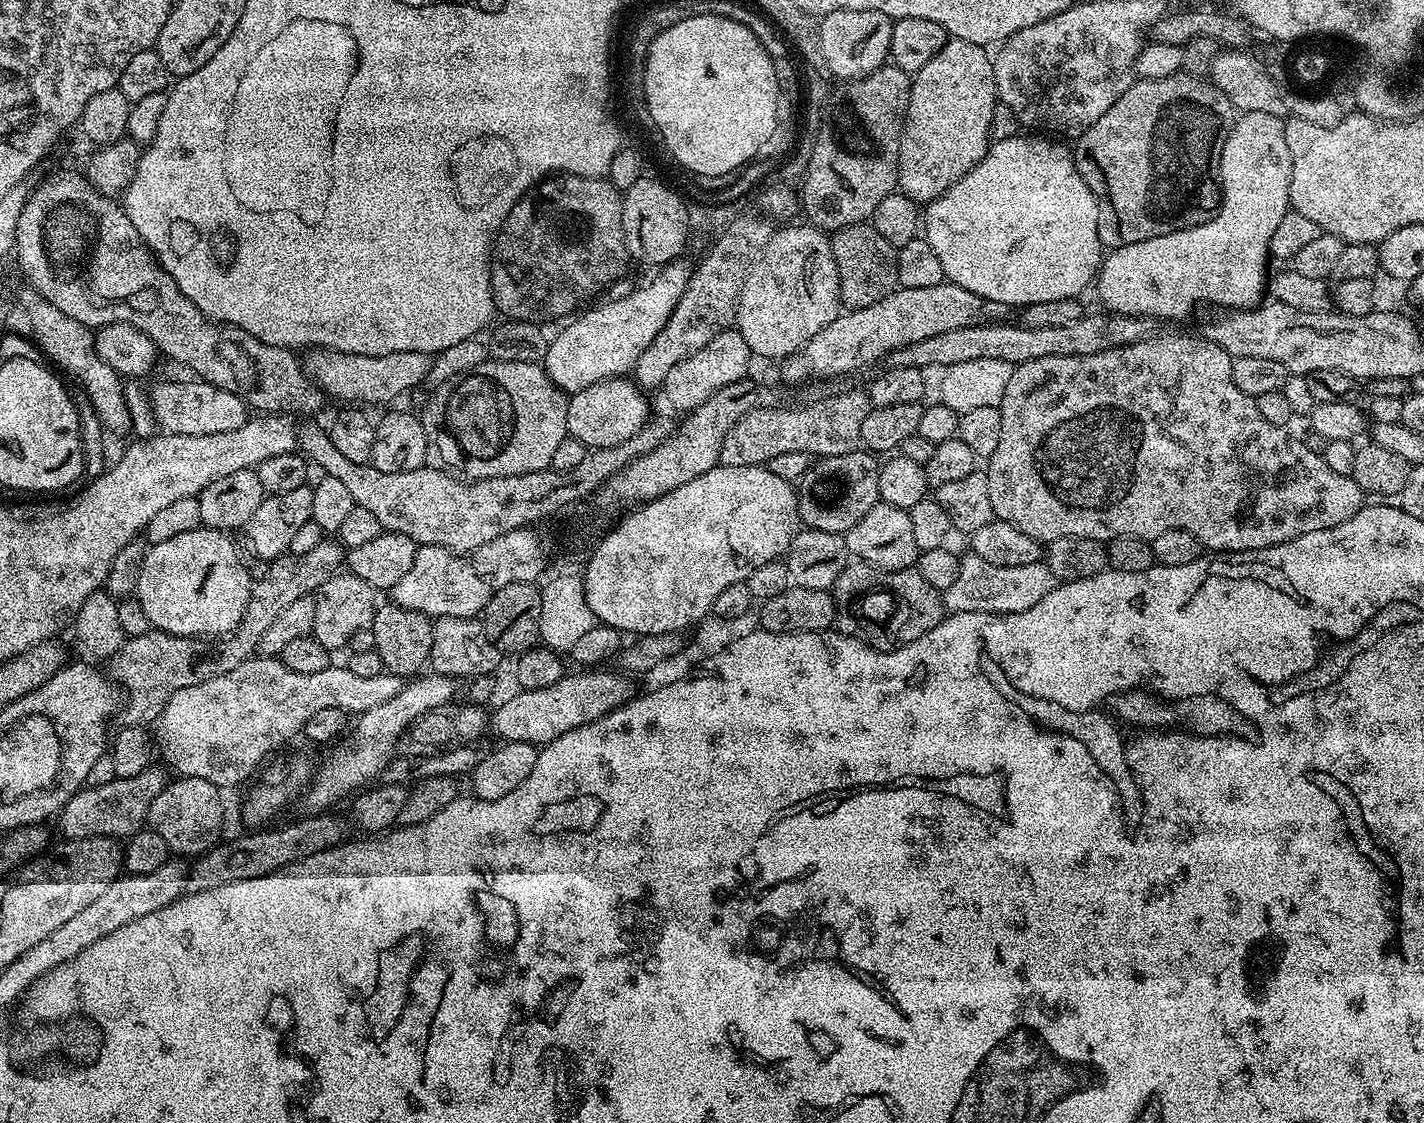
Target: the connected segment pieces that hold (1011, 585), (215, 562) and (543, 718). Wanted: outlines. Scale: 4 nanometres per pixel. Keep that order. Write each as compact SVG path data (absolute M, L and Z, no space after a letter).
M969 551L960 556L958 579L942 595L944 607L949 613L981 612L1001 616L1030 610L1030 606L1042 602L1042 598L1046 598L1046 594L1050 594L1050 590L1054 590L1057 583L1047 563L1030 566L994 566L978 558L978 554Z
M201 526L189 530L187 534L177 534L167 542L151 545L145 551L142 574L138 574L138 586L134 598L142 606L149 625L155 631L189 638L201 638L200 636L224 638L240 625L246 614L246 606L250 602L254 581L246 570L241 549L236 549L232 538L227 532Z
M576 670L576 673L565 674L554 686L545 686L543 690L516 690L509 700L504 700L490 716L491 735L501 736L504 742L526 742L543 746L551 740L558 739L562 734L574 730L578 726L586 726L590 722L600 720L606 714L610 714L615 708L621 708L623 704L633 699L631 675L617 670Z

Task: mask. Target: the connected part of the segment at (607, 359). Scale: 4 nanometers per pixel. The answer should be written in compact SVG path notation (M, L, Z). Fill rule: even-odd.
M684 262L665 264L657 272L660 273L649 284L633 287L626 298L608 298L605 304L584 310L589 312L581 311L563 325L565 328L557 336L549 339L542 367L554 386L571 394L603 380L623 377L635 369L642 350L654 342L658 330L662 330L670 314L674 314L674 306L678 306L688 279L692 277L692 268Z

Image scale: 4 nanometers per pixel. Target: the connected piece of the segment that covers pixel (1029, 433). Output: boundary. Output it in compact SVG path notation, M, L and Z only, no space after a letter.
M1153 334L1147 340L1134 342L1130 346L1118 346L1114 350L1102 350L1102 354L1085 356L1051 356L1034 358L1013 367L1006 394L1002 394L1002 435L994 454L987 457L986 471L990 482L990 506L993 517L1018 526L1030 538L1047 542L1058 538L1090 538L1107 542L1119 536L1133 536L1151 542L1166 530L1181 528L1190 530L1205 549L1216 554L1225 552L1253 552L1282 542L1290 542L1302 534L1314 530L1326 530L1354 518L1358 510L1365 507L1366 494L1353 476L1338 474L1326 466L1323 456L1306 450L1299 435L1291 436L1288 428L1270 426L1258 410L1253 397L1242 394L1234 386L1232 358L1214 342L1199 334L1193 336L1160 336Z

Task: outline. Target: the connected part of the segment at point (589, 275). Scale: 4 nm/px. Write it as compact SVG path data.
M556 174L551 178L541 180L535 188L531 188L530 191L517 202L514 206L514 210L510 210L506 222L500 227L500 233L496 235L490 267L492 269L492 297L496 303L497 313L499 313L501 317L510 320L525 320L531 324L538 325L543 325L545 323L544 320L561 319L560 321L563 321L565 318L571 317L581 306L587 305L589 303L587 300L590 299L591 296L598 295L603 288L604 291L611 289L615 280L625 279L627 272L624 271L627 270L628 264L630 265L630 257L628 255L624 231L622 230L623 201L624 197L622 192L617 189L608 178L601 178L599 176L569 176L567 174Z

